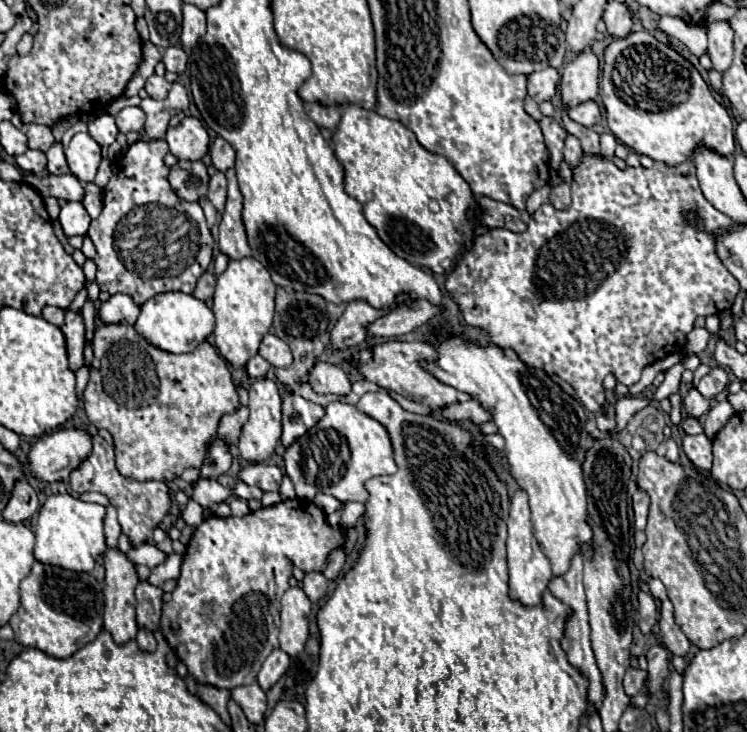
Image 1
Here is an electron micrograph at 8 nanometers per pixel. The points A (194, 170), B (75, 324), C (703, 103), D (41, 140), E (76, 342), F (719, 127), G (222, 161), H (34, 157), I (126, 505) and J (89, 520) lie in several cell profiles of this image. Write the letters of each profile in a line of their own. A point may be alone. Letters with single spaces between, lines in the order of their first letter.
A
B E
C F
D
G
H
I
J

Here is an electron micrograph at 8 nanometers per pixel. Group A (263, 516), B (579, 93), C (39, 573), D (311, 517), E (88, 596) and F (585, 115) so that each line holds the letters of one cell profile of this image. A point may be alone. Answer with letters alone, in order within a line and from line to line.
A D
B
C E
F

